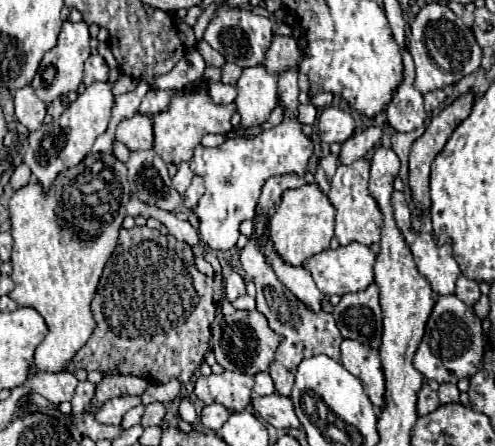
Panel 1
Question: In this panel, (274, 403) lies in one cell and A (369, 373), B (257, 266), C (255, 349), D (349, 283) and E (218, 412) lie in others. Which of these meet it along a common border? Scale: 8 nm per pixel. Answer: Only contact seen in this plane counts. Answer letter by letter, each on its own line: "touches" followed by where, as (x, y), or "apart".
A: apart
B: touches (282, 395)
C: apart
D: apart
E: apart

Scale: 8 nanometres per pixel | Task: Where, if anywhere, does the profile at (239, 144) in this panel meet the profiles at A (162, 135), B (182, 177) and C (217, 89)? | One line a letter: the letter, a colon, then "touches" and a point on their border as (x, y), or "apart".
A: touches (193, 153)
B: touches (191, 169)
C: apart

